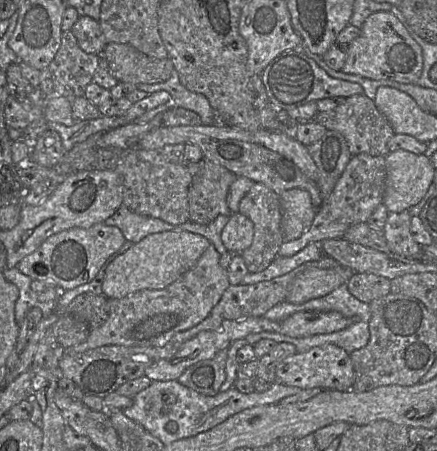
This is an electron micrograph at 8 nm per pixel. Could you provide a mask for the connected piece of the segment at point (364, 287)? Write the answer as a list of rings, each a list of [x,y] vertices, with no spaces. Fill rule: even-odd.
[[[354,272],[347,281],[347,289],[359,301],[370,304],[390,293],[390,281],[383,276]]]

